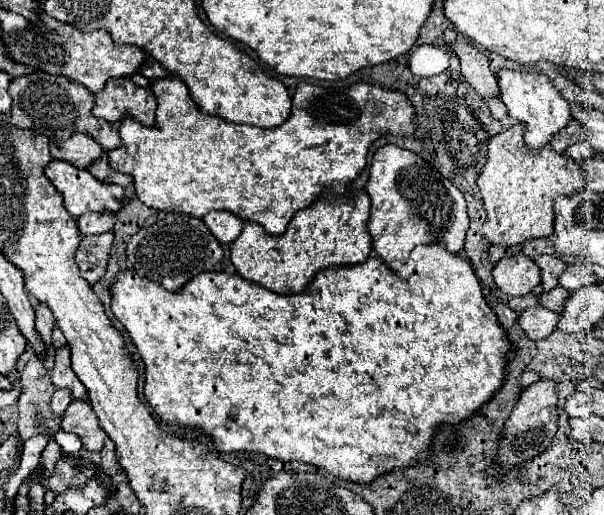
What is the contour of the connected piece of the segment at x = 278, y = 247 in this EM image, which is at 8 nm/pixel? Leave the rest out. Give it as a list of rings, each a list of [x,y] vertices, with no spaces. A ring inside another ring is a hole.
[[[364,190],[348,198],[326,194],[316,204],[300,210],[282,236],[270,236],[260,224],[246,222],[242,234],[230,246],[230,260],[244,280],[252,280],[276,294],[298,294],[322,268],[352,266],[368,260],[372,252],[372,238],[366,228],[368,216],[370,198]]]

